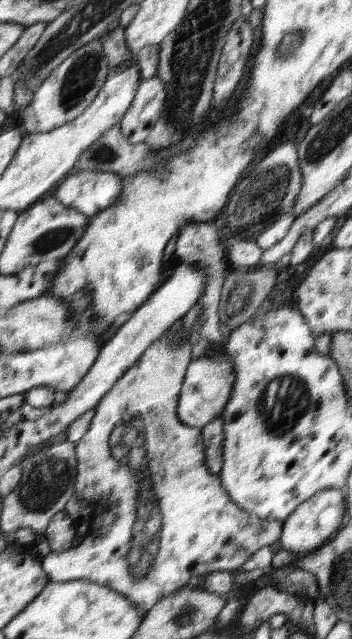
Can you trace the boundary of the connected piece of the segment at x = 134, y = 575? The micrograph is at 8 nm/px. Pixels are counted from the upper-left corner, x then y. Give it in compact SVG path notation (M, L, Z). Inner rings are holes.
M178 322L169 327L153 344L150 344L143 354L113 383L113 386L100 398L96 404L95 414L91 419L89 428L83 437L76 444L75 452L77 458L77 477L75 480L75 494L81 500L89 504L92 514L103 514L107 524L91 524L88 533L83 540L75 547L60 552L50 552L46 557L41 558L41 563L46 574L55 582L67 581L91 581L103 585L123 596L129 598L131 604L137 605L143 612L144 616L148 610L157 605L163 598L169 594L175 594L177 590L183 590L189 584L191 578L215 571L231 571L233 568L243 566L247 558L263 548L270 546L273 542L282 537L283 523L272 519L261 519L253 516L249 511L240 507L234 500L231 500L226 488L223 488L223 482L220 474L211 474L210 468L207 467L205 456L205 445L199 427L189 426L181 421L178 414L178 398L181 396L182 385L185 384L187 366L190 366L191 346L185 344L183 340L175 340L179 332Z

